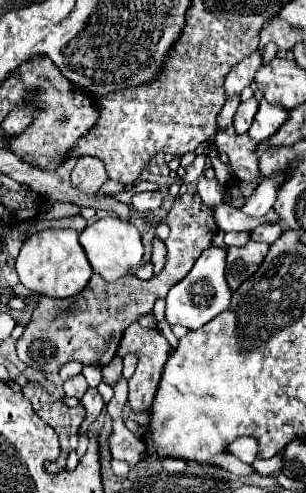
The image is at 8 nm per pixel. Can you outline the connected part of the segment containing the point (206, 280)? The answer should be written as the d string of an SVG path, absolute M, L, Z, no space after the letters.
M218 246L206 248L196 260L190 274L170 288L166 296L166 316L164 320L170 326L186 326L188 330L198 330L230 306L230 288L226 282L226 250Z

